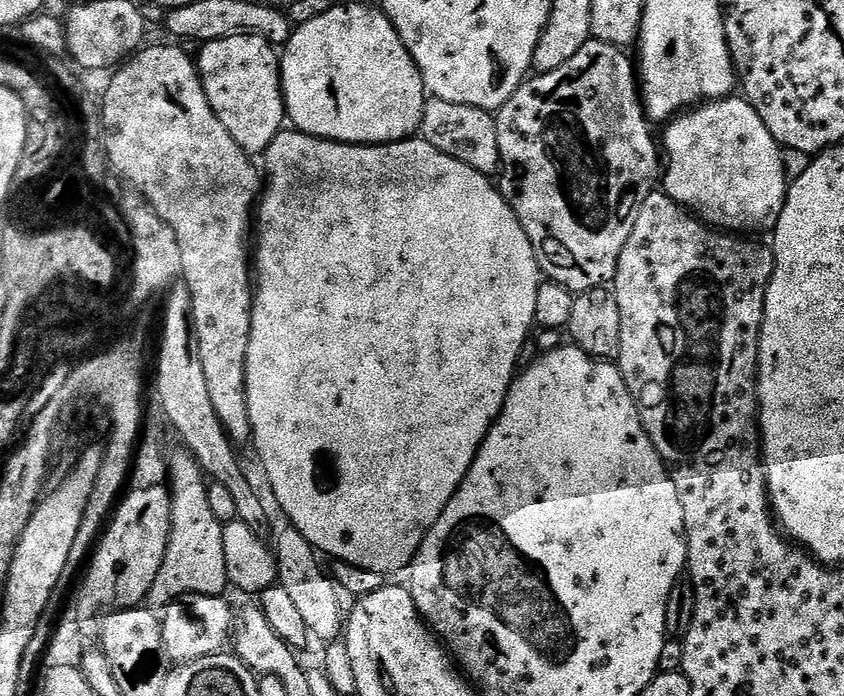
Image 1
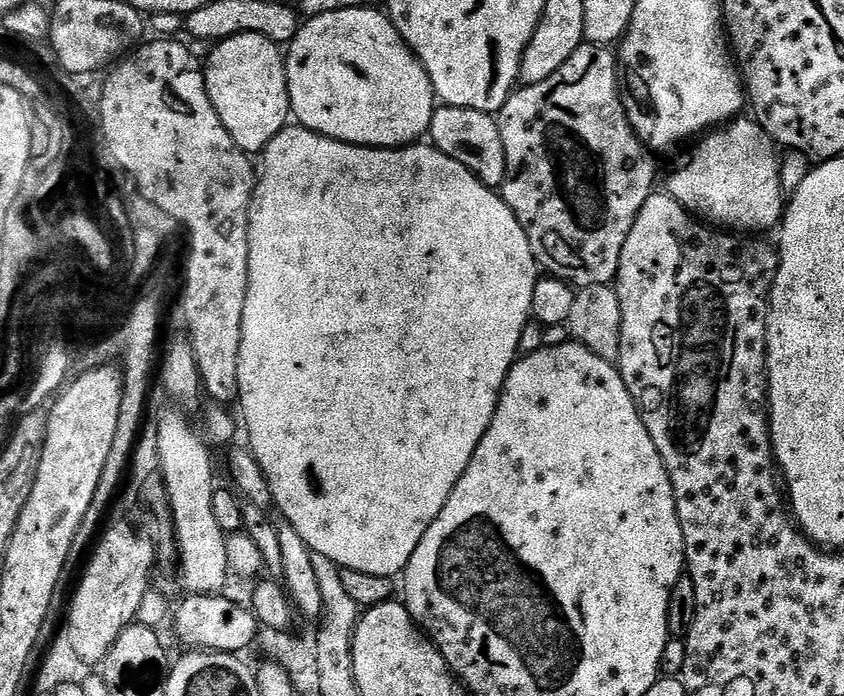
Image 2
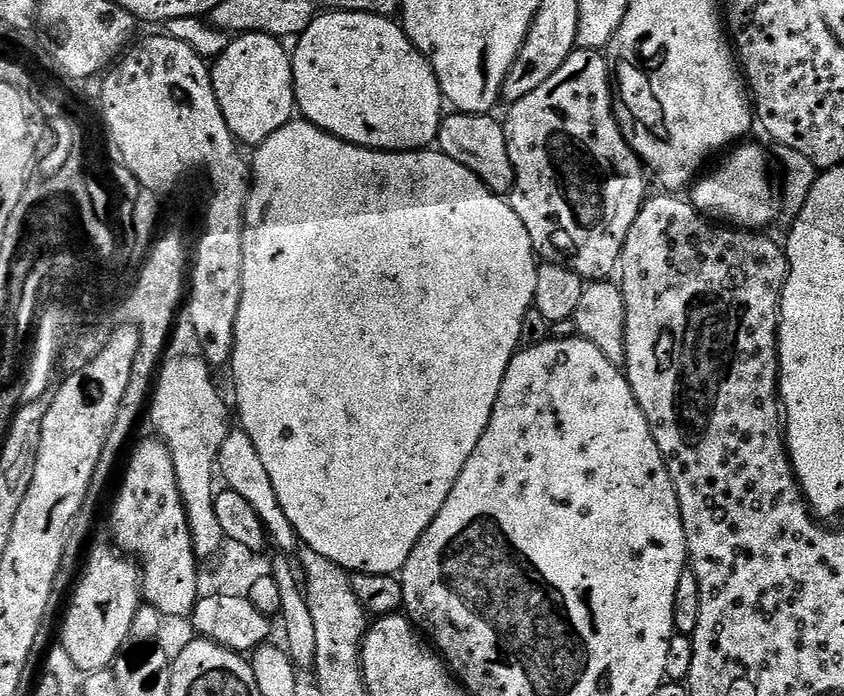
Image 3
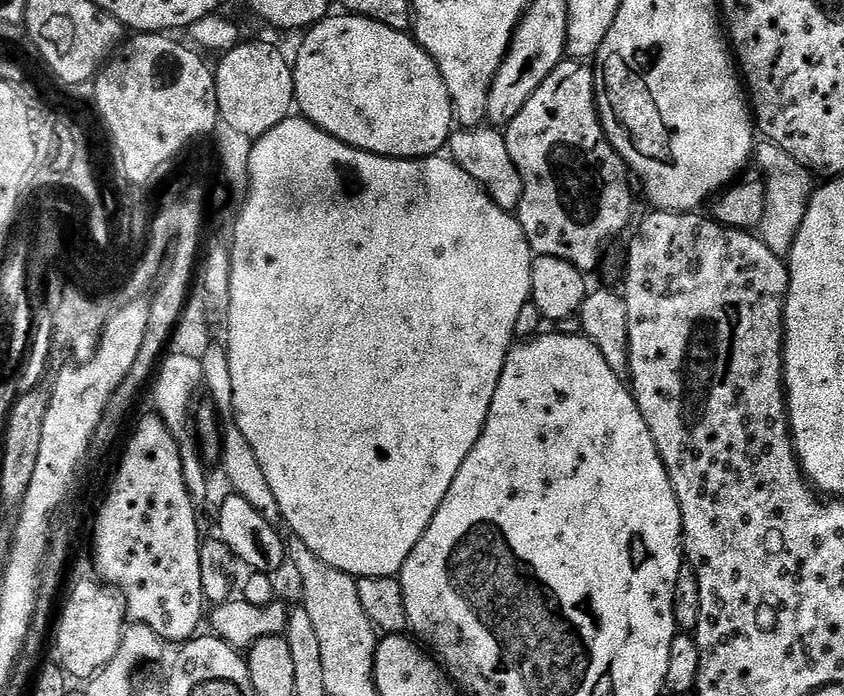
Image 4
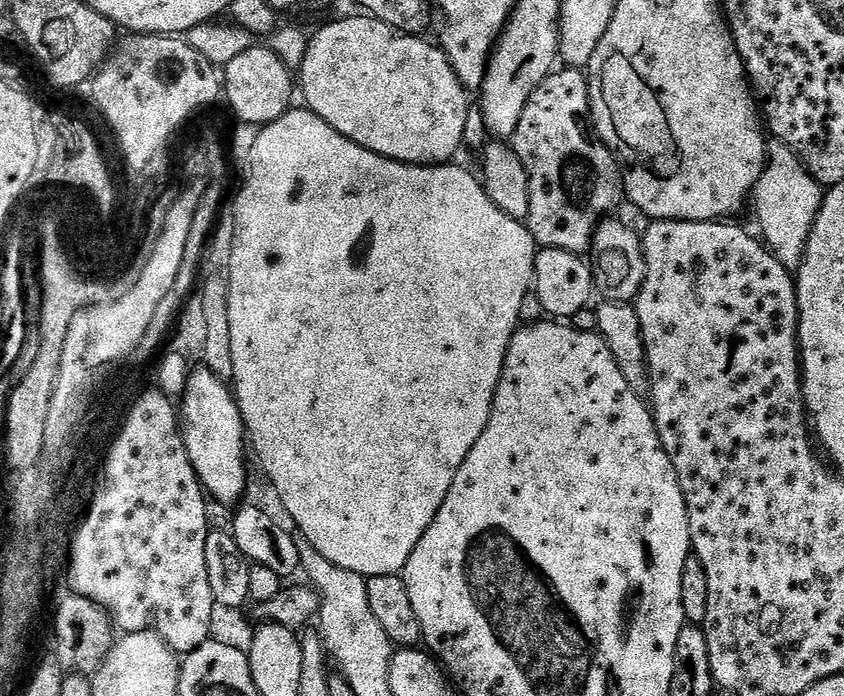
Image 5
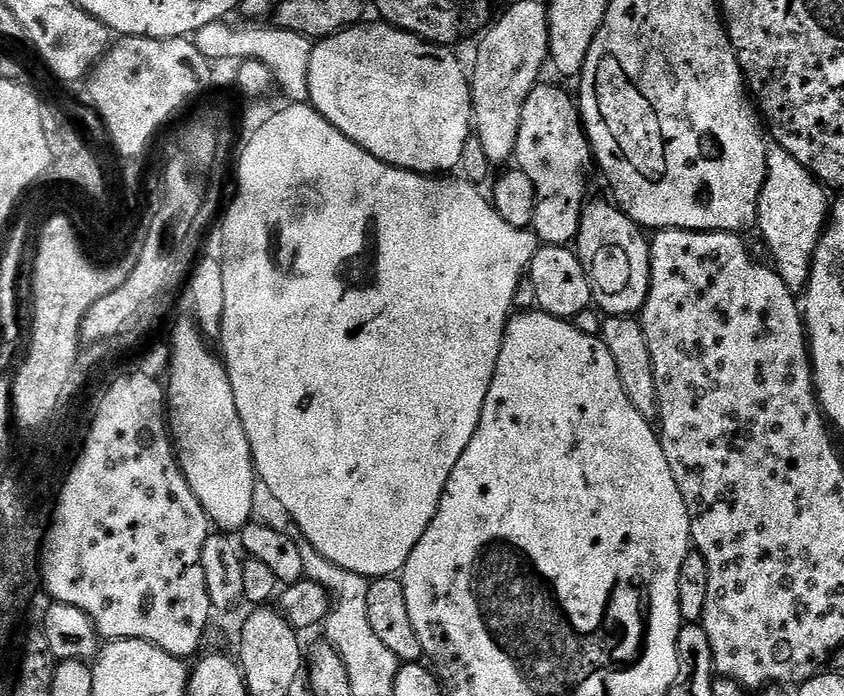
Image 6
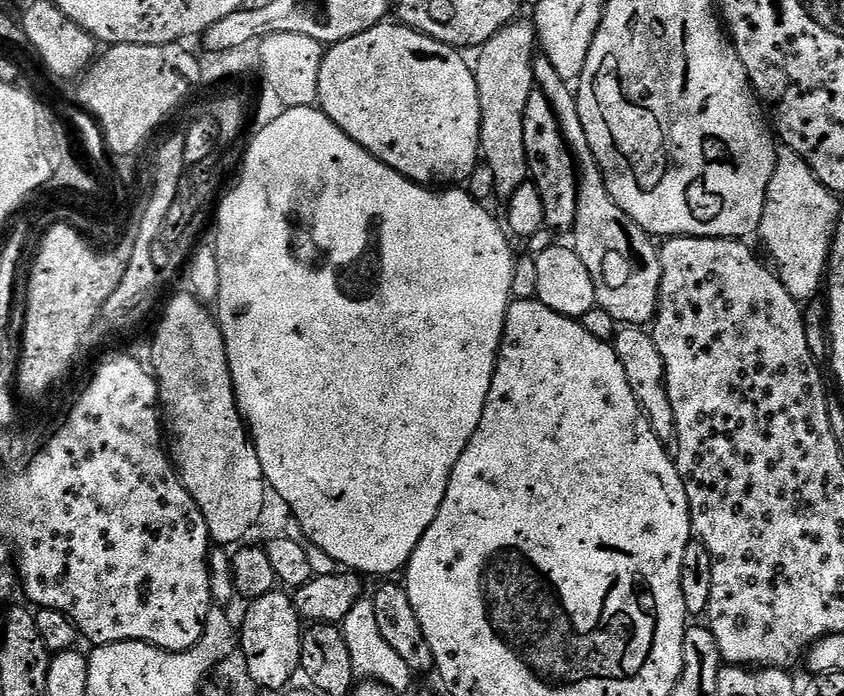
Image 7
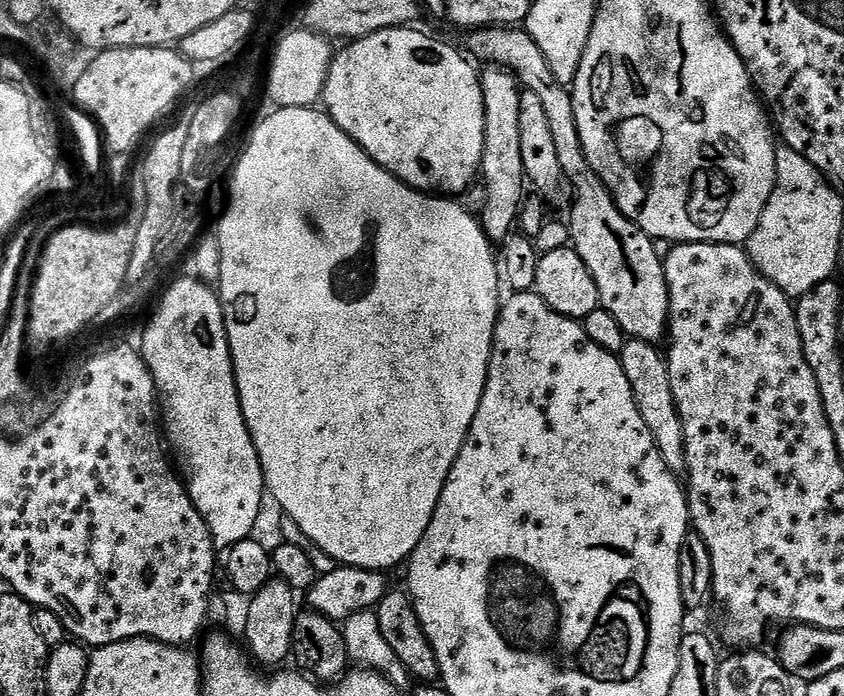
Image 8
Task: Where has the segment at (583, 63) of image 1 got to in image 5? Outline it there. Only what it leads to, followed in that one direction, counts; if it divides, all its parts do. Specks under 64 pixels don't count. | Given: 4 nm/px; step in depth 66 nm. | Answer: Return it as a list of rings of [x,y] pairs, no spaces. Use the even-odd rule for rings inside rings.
[[[564,66],[553,71],[551,76],[544,79],[542,86],[530,94],[530,102],[526,102],[522,118],[518,118],[518,130],[514,130],[510,147],[518,154],[518,158],[522,158],[522,166],[526,166],[526,178],[530,178],[530,214],[526,221],[526,232],[540,248],[587,253],[601,220],[611,217],[615,213],[612,211],[620,203],[625,203],[621,161],[611,148],[604,147],[590,135],[589,116],[588,77],[581,69]]]

